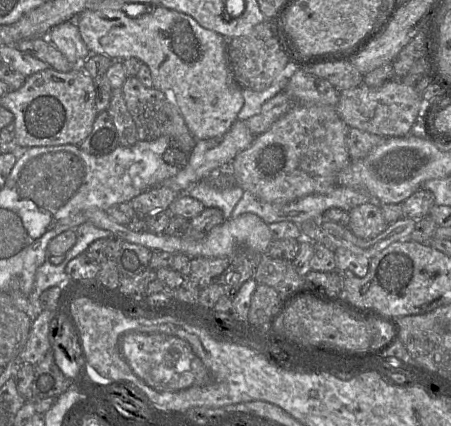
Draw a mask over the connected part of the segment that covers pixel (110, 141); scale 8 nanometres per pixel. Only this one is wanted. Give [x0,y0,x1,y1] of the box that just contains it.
[79,110,118,156]

